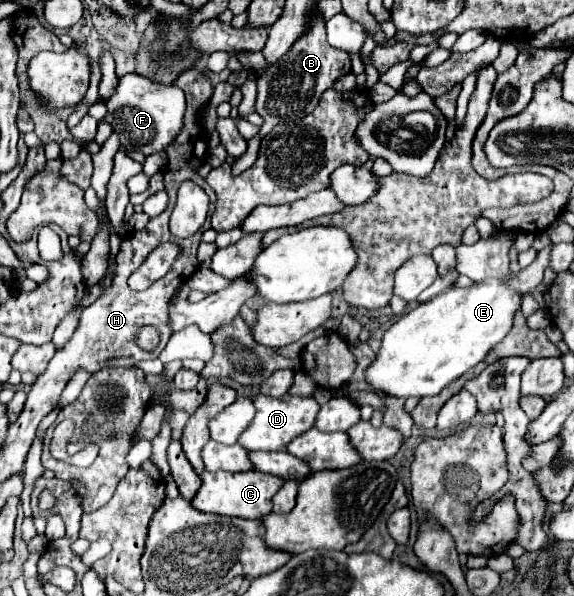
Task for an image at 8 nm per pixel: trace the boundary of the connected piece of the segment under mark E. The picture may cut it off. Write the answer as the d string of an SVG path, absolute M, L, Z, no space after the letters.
M491 279L467 289L453 287L435 299L421 303L395 321L383 335L375 361L365 371L365 381L391 397L431 397L451 381L473 369L507 335L521 295L505 289L503 281Z

